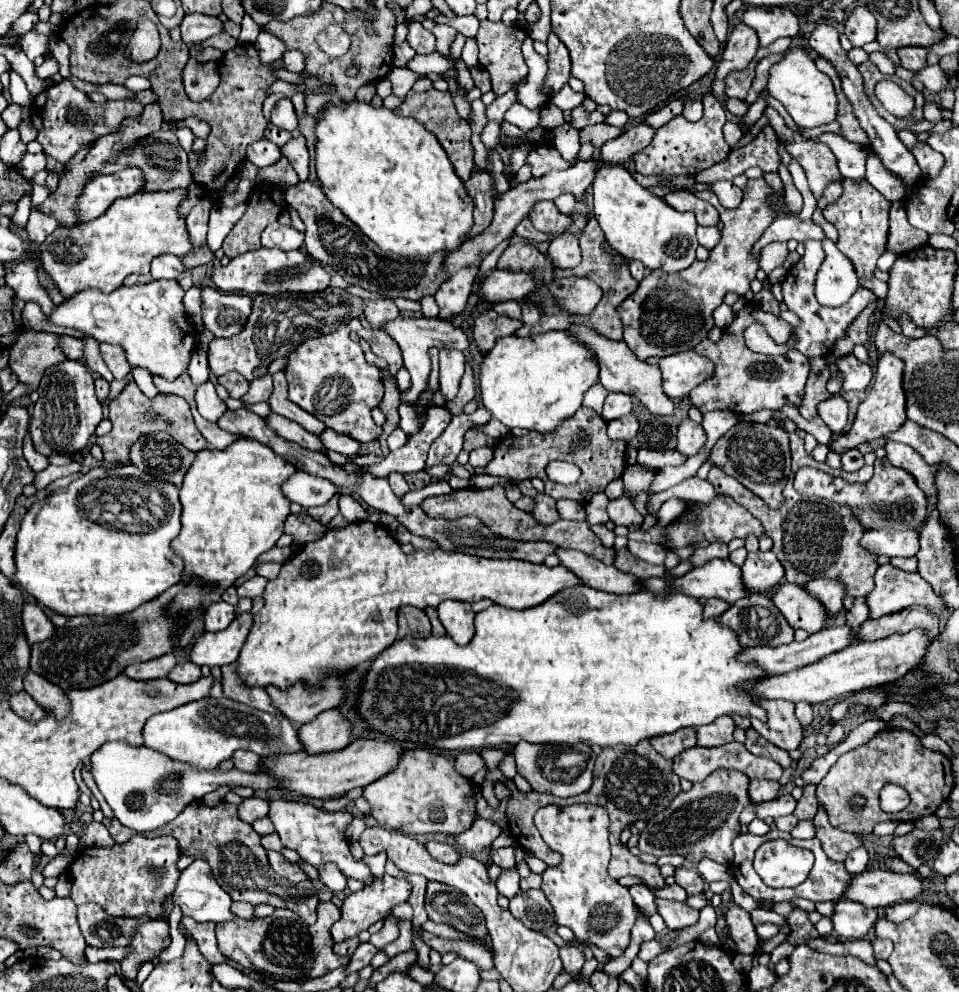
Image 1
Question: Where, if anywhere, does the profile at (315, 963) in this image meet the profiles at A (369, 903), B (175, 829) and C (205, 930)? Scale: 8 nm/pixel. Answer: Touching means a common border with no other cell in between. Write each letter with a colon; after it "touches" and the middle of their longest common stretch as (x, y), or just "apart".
A: touches (333, 923)
B: touches (299, 915)
C: touches (218, 945)

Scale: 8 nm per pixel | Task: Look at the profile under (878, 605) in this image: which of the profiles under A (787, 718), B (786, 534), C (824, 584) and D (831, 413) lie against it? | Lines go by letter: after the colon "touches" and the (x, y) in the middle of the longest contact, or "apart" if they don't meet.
A: apart
B: touches (873, 581)
C: apart
D: apart

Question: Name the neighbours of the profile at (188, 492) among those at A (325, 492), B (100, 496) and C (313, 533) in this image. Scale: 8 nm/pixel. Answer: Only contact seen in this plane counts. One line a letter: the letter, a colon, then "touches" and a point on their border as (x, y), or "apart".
A: touches (283, 483)
B: touches (178, 533)
C: touches (283, 522)

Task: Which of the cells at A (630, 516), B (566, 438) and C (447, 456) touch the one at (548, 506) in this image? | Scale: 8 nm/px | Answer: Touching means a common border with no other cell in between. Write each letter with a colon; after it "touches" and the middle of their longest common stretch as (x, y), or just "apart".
A: apart
B: touches (550, 496)
C: apart

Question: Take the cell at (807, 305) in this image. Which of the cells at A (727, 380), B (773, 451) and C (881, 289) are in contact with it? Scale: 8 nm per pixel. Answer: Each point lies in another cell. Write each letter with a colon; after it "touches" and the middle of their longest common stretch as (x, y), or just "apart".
A: touches (802, 353)
B: apart
C: touches (871, 289)

